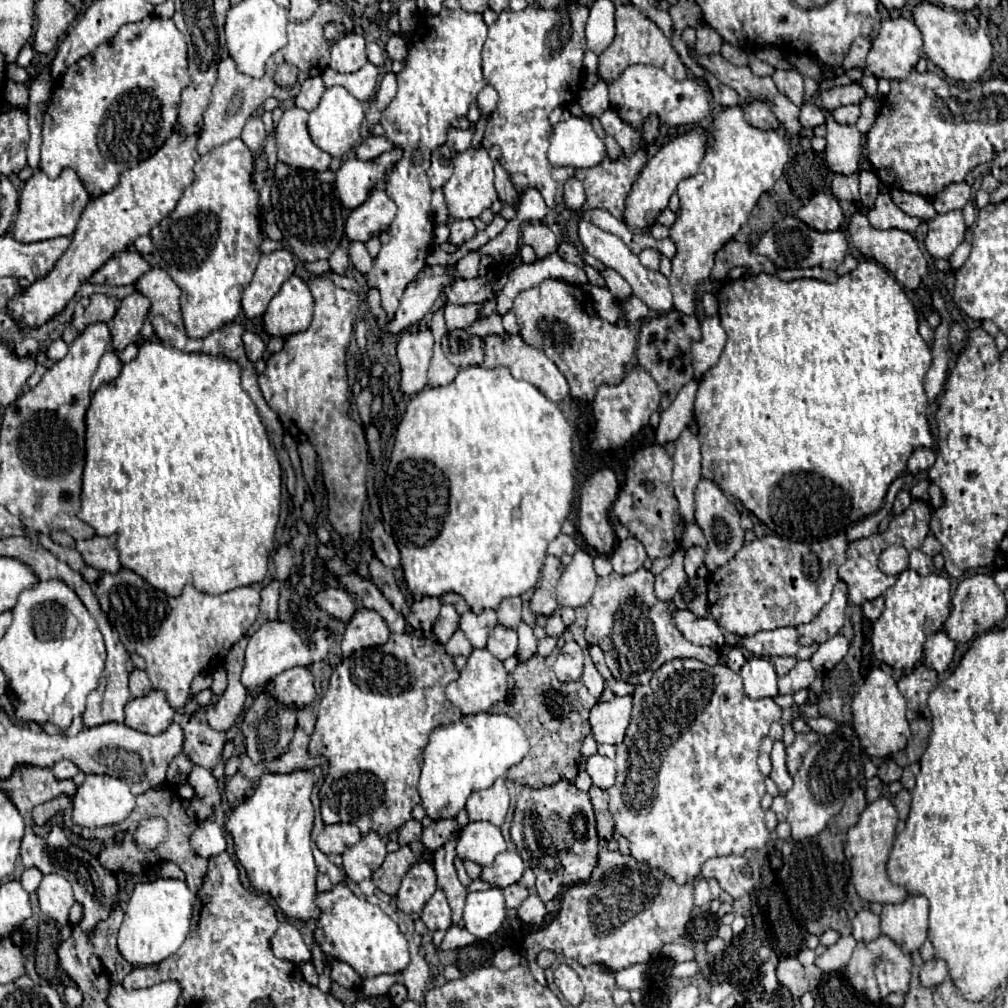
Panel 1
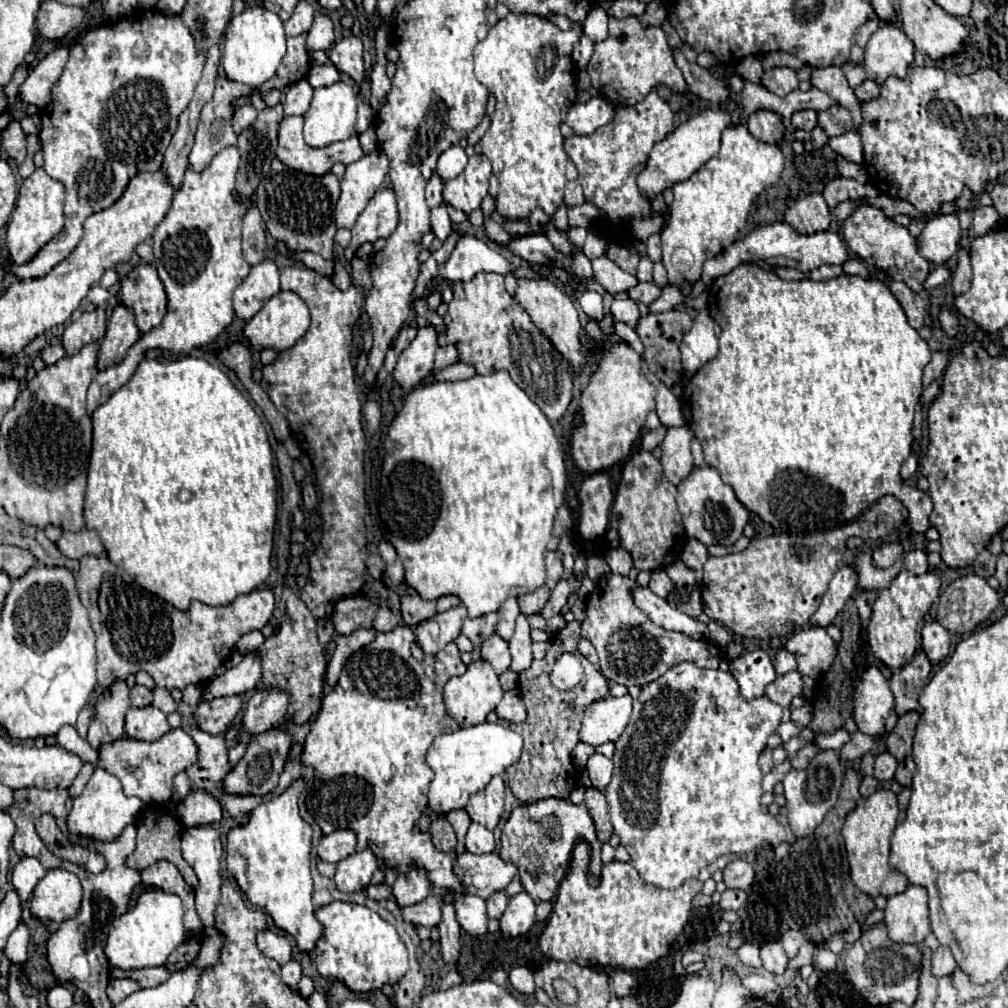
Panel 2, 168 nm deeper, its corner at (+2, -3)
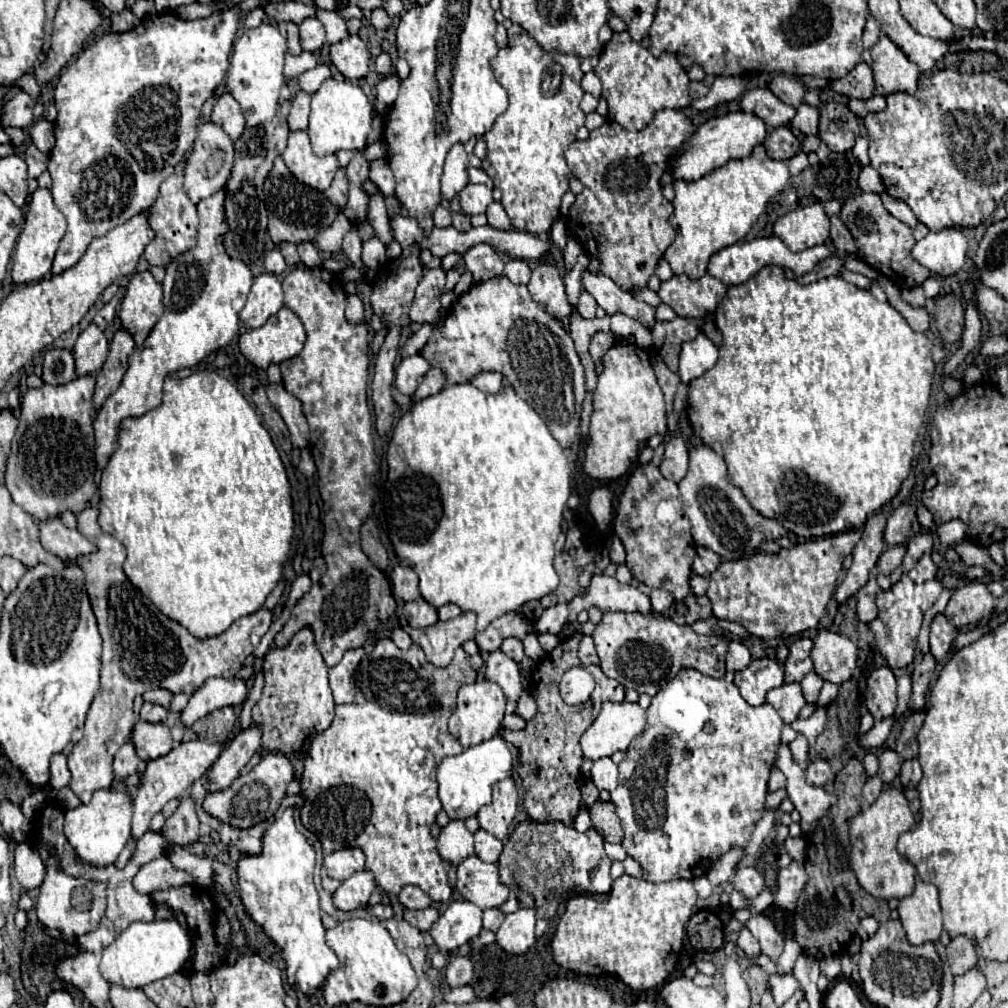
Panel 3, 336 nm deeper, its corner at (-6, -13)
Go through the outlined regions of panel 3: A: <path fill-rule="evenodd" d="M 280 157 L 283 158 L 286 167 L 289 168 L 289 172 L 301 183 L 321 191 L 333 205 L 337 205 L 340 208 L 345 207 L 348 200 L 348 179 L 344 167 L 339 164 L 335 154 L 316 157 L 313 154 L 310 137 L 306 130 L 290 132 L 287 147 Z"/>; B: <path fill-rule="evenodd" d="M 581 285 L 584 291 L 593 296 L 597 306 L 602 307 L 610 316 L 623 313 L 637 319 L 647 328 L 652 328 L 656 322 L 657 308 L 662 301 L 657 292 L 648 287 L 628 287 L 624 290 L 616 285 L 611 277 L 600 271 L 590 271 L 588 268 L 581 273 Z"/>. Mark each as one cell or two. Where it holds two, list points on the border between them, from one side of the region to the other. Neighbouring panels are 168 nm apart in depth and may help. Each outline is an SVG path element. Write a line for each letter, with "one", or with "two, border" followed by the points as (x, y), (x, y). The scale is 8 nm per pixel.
A: two, border (341, 165), (328, 187), (321, 191)
B: two, border (625, 290), (637, 299), (656, 308)

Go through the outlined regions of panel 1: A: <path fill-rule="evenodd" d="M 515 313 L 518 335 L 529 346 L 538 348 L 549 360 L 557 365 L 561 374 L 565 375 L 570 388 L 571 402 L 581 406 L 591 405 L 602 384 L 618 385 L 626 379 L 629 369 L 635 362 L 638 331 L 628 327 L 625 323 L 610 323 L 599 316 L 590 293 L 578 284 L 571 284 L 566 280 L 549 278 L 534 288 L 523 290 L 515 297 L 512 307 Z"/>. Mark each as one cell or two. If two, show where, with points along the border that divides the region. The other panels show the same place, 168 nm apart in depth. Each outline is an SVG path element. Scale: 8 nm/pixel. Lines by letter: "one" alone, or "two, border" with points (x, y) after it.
A: one

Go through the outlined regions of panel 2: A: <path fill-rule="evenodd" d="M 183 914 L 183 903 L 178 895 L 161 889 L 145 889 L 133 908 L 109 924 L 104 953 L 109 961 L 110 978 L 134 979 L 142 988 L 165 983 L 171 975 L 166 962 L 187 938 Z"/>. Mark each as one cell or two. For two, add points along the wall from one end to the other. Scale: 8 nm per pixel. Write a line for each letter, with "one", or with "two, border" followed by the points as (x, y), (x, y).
A: two, border (165, 966), (159, 965), (127, 970), (117, 967), (110, 968)

